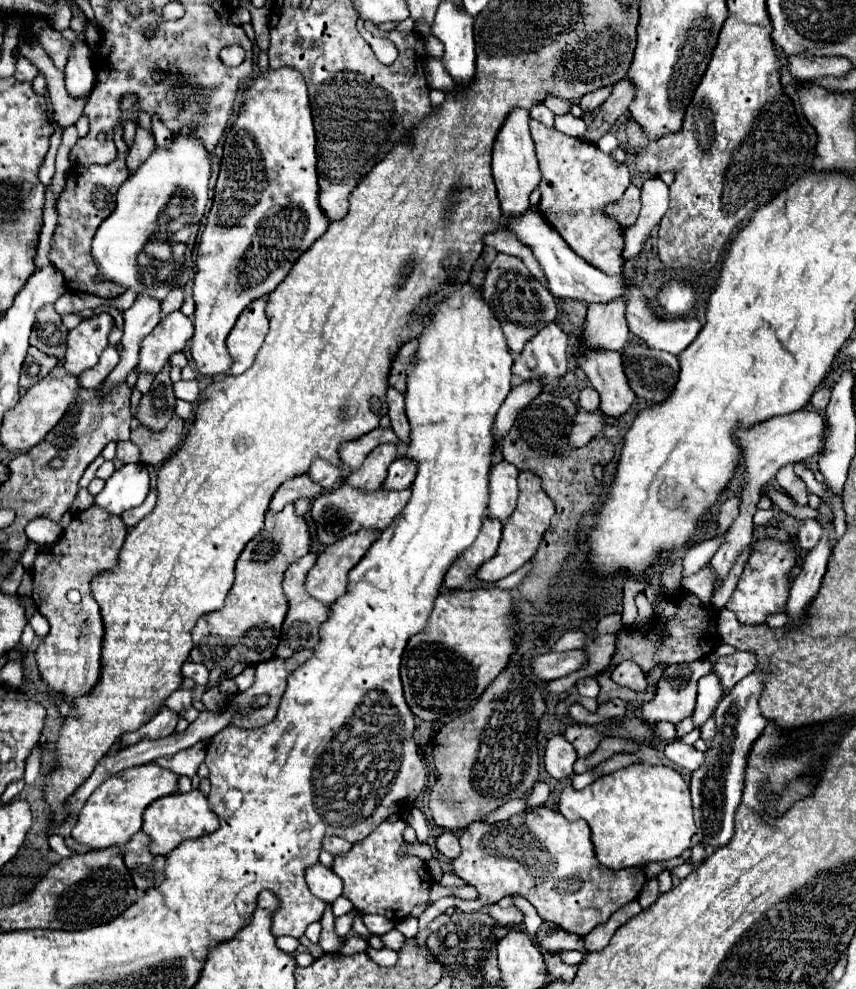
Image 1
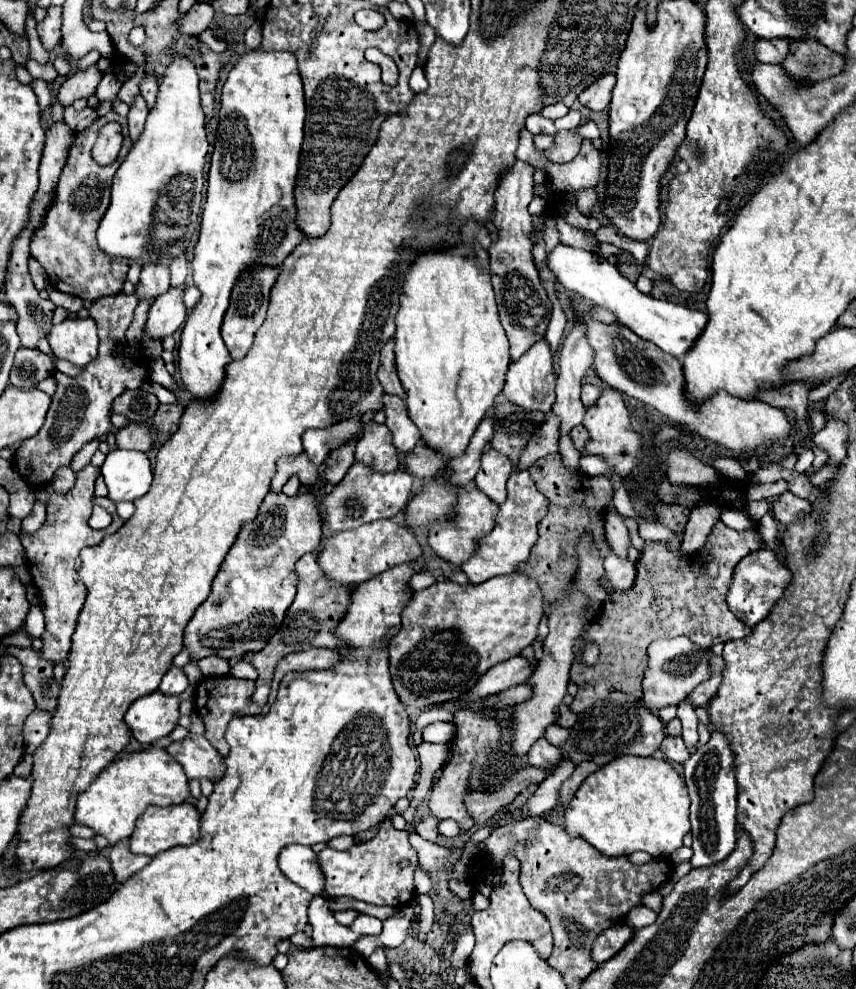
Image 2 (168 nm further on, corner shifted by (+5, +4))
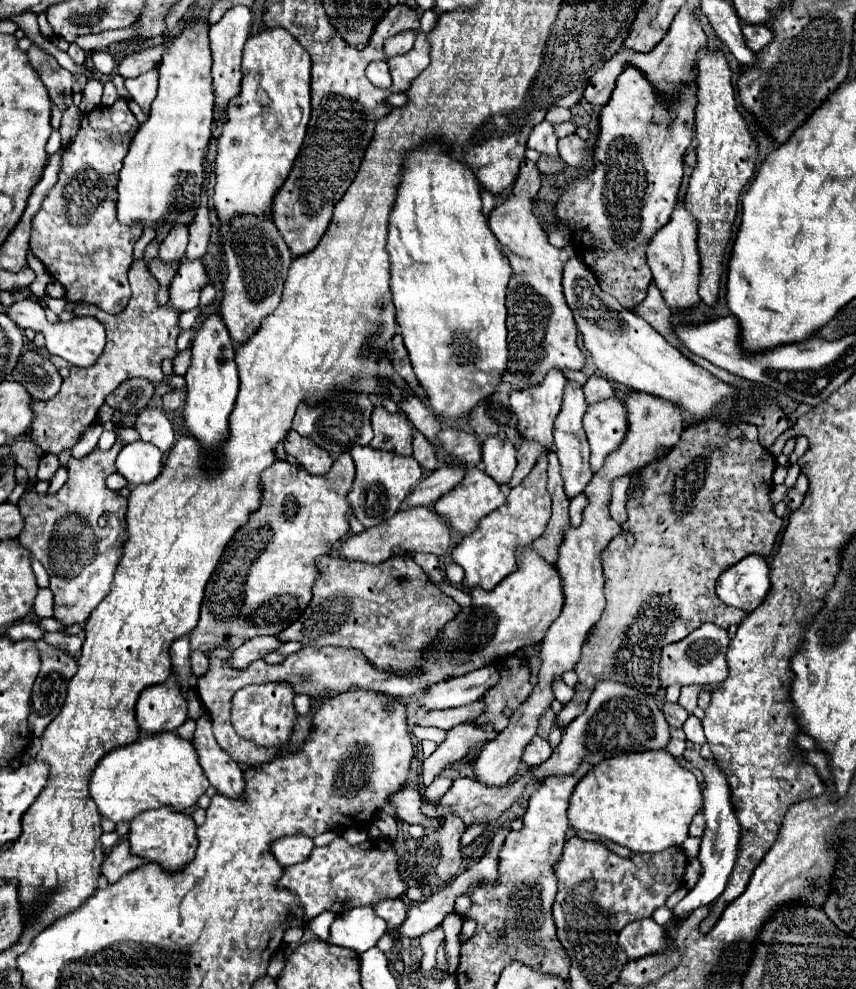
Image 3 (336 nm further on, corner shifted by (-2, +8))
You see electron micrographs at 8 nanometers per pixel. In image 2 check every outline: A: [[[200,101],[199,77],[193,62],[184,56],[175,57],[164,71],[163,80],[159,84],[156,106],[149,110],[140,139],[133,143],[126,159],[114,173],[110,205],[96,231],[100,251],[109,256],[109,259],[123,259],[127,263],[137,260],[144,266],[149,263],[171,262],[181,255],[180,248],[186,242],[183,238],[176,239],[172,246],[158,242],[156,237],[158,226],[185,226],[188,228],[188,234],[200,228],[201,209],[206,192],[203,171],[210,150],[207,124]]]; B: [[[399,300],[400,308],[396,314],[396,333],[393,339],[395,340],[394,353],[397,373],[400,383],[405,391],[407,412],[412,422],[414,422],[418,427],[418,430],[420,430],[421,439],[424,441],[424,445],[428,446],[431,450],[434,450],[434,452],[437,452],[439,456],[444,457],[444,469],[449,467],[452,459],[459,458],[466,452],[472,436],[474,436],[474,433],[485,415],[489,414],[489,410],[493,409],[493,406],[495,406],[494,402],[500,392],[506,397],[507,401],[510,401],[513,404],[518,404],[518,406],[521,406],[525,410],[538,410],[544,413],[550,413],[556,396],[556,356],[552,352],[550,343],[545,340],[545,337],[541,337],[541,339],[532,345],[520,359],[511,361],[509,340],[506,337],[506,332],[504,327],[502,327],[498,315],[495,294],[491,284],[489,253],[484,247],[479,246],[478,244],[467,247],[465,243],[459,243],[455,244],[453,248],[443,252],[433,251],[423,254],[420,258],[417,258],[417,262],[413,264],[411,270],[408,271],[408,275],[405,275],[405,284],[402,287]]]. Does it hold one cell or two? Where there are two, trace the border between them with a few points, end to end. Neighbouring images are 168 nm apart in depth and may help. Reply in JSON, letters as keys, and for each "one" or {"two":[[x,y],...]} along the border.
{"A":"one","B":{"two":[[511,361],[506,370],[502,391]]}}

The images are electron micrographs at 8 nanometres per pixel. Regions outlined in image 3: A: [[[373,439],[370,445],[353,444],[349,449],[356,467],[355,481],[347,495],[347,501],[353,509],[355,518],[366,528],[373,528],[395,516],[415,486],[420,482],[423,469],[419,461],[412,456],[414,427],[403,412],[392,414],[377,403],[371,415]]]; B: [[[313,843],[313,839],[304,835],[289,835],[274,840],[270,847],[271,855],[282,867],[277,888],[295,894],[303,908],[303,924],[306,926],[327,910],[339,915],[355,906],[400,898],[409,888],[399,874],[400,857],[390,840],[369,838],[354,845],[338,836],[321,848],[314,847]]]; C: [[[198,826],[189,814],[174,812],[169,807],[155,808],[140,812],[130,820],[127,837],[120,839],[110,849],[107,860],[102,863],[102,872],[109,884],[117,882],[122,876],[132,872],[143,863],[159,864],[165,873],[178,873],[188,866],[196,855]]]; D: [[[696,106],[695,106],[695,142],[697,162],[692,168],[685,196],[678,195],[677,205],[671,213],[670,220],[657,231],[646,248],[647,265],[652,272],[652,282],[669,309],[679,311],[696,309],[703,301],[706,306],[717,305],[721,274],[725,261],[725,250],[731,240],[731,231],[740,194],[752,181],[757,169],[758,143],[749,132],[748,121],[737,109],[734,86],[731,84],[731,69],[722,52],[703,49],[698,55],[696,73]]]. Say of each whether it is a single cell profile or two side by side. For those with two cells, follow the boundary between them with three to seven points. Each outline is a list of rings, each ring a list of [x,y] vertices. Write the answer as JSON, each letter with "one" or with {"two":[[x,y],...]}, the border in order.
{"A":{"two":[[370,444],[372,447],[394,451],[399,455],[411,455]]},"B":{"two":[[313,846],[307,857],[297,863],[282,867]]},"C":{"two":[[125,837],[128,841],[129,850],[144,862]]},"D":{"two":[[684,196],[685,207],[697,220],[696,241],[699,256],[697,292],[701,301]]}}

